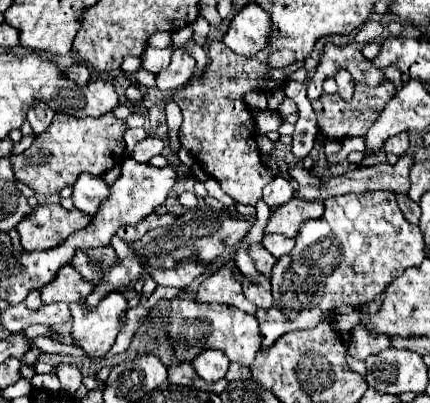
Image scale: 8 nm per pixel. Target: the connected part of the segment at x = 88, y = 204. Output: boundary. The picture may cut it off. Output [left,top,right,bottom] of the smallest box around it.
[72,173,108,215]

